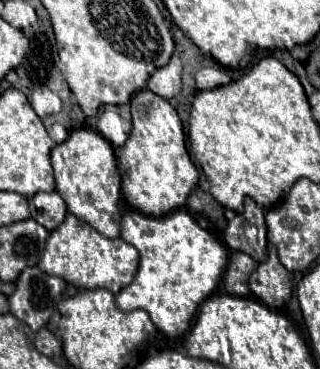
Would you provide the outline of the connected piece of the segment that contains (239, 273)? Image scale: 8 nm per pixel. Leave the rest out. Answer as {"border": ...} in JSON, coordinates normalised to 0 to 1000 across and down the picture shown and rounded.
{"border":[[[725,683],[719,710],[713,710],[713,732],[706,732],[706,748],[700,748],[706,791],[731,797],[731,802],[775,802],[781,797],[775,753],[800,732],[800,721],[806,715],[775,688]]]}

